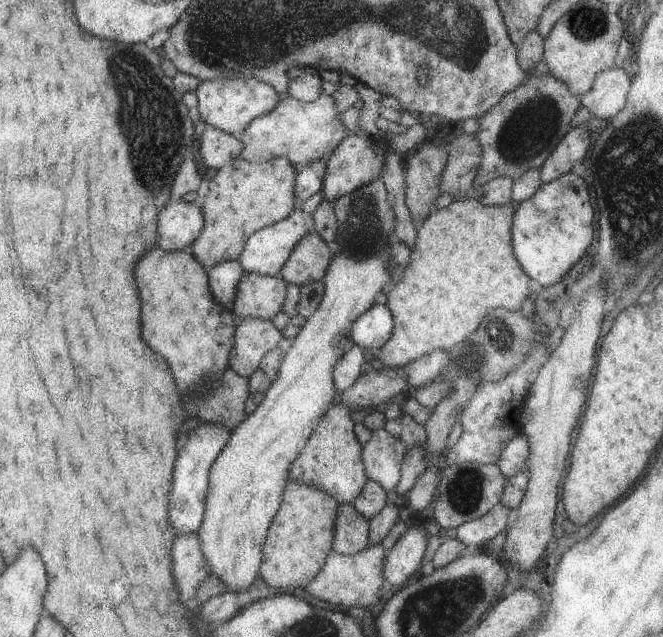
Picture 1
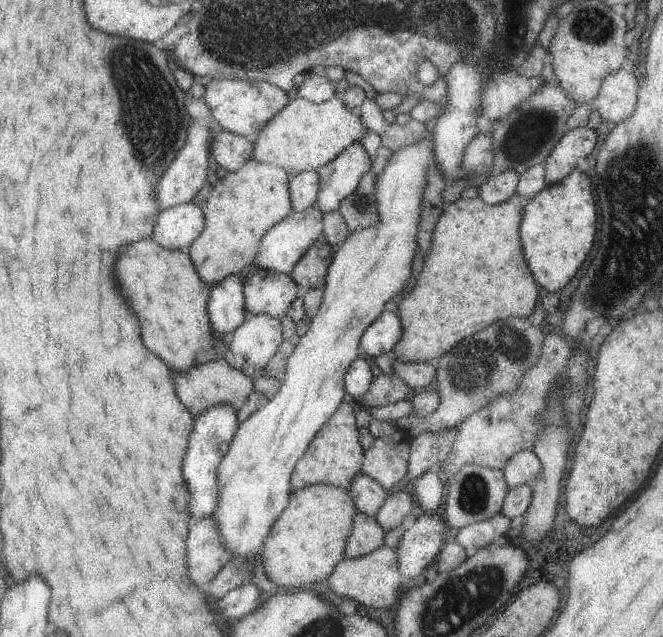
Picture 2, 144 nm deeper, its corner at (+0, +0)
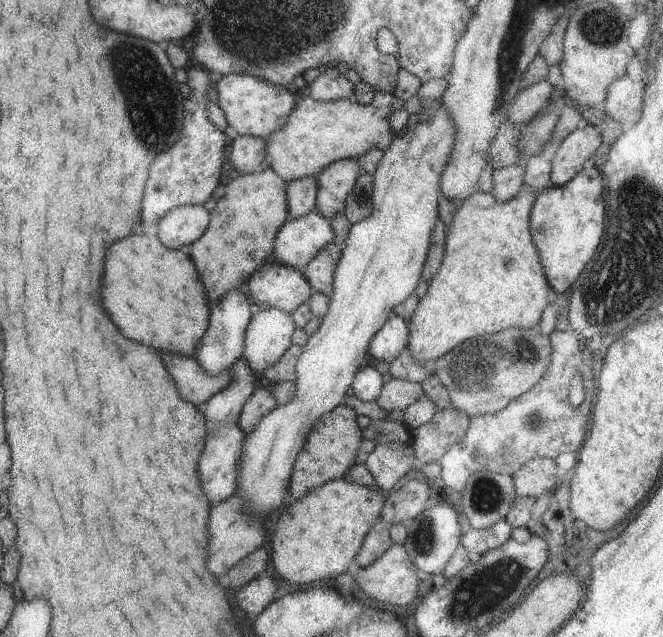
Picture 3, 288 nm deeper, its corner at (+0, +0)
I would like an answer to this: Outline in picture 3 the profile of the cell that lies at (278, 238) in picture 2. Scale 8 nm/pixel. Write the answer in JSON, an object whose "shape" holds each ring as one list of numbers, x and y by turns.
{"shape":[[311,210,307,216,287,220,279,228,271,260,301,272,303,266,309,264,309,260,313,260,315,254,333,238,335,234,331,230,329,218,321,216,317,210]]}

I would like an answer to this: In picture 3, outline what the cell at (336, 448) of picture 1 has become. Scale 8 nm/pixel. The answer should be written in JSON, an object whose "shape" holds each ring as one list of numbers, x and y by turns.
{"shape":[[335,406,331,412,327,412,327,416,323,416,307,434,307,440,301,448,301,452,295,458,293,464,293,472,289,478,289,494,297,500,301,496,305,496,307,492,331,482,331,480,339,480,343,478,345,482,351,484,359,484,365,488,373,488,379,490,379,486,375,484,373,476,369,474,369,470,363,464,357,464,355,456,359,452,359,444,363,440,363,432,359,432,357,424,355,424,357,412,351,410,349,406]]}

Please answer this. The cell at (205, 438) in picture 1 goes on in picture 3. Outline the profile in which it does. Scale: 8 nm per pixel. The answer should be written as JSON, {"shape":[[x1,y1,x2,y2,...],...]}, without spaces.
{"shape":[[235,362,231,368,233,372,233,382,229,388,223,388,221,392,217,392,215,396,211,396,211,400,207,400,201,406,201,412,205,416,205,428,207,428,207,440,203,446,203,452,199,454,197,460,197,476,199,476,199,488,203,488,203,494,207,496,207,500,211,500,211,504,223,502,225,498,233,496,237,490,237,464,239,464,239,456,241,456,241,448,243,448,243,438,247,436,241,428,239,428,239,414,243,404,249,400,249,396,255,392,253,390,253,372,251,368,247,368,245,362]]}

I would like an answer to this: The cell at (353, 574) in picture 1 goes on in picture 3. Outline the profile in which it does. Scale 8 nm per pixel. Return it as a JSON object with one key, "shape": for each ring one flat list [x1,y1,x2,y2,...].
{"shape":[[391,544,385,550,385,554,381,554,375,562,367,564,367,568,357,568,357,570,351,570,349,574,351,574,353,582,359,586,359,590,367,598,371,598,371,600,375,600,379,604,387,602,387,604,395,604,395,606,405,606,413,598,417,598,415,592,417,592,419,580,415,578,415,572,417,572,417,568,411,564,407,552,403,550,403,546]]}

